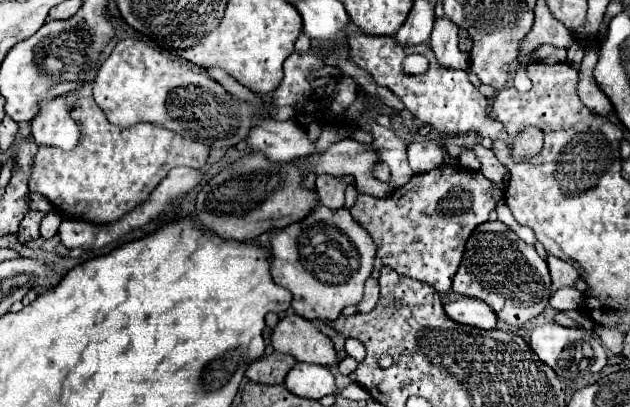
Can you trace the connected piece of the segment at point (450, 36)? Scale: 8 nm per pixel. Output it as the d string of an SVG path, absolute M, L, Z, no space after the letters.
M436 19L430 35L430 49L444 69L468 69L468 53L458 49L458 27L450 19Z

